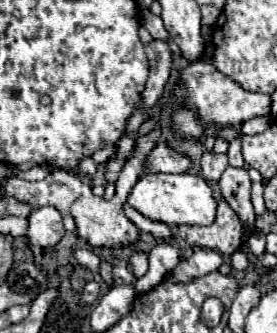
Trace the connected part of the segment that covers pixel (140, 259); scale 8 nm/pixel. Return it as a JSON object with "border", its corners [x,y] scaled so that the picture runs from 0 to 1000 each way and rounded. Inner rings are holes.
{"border":[[[480,760],[473,766],[473,802],[480,802],[480,826],[487,832],[516,832],[531,820],[531,766],[523,760]]]}

